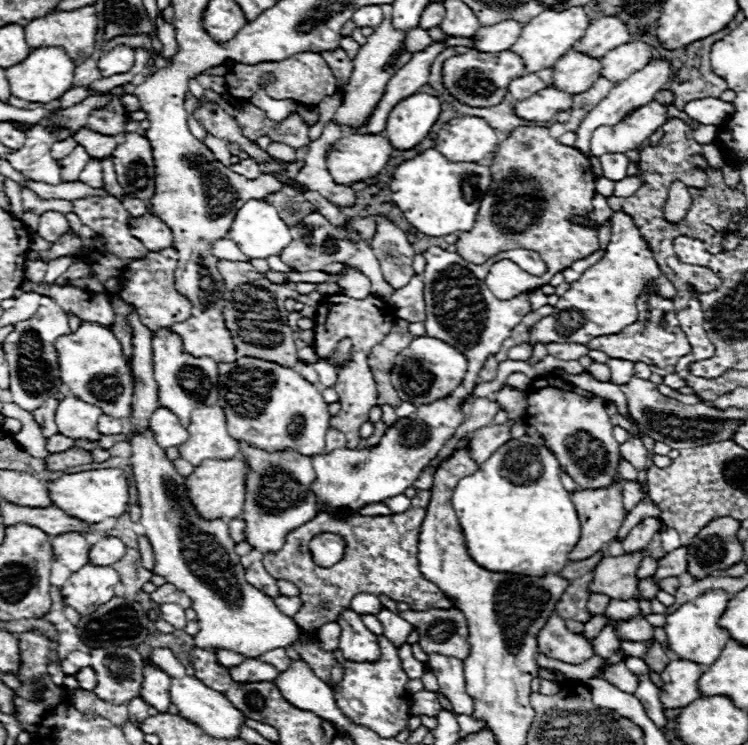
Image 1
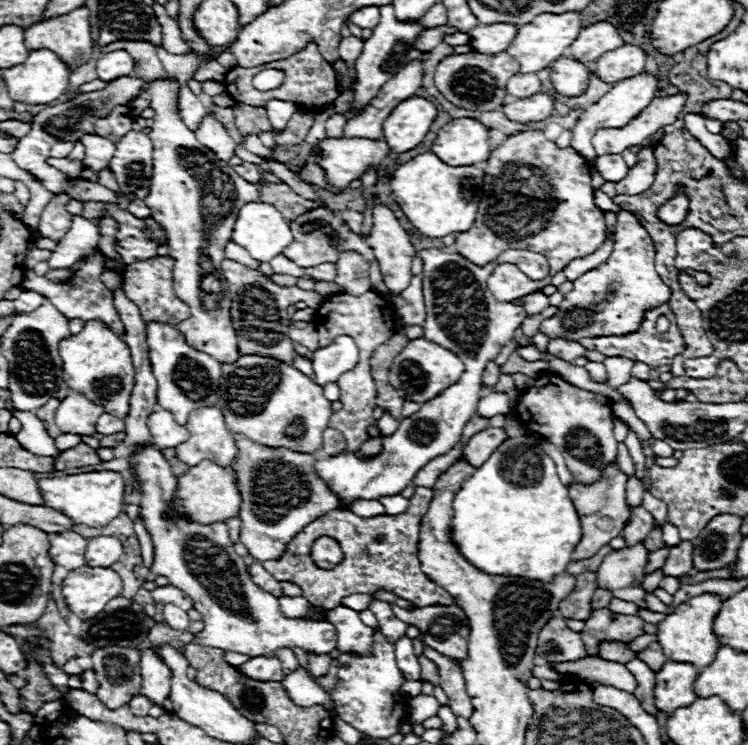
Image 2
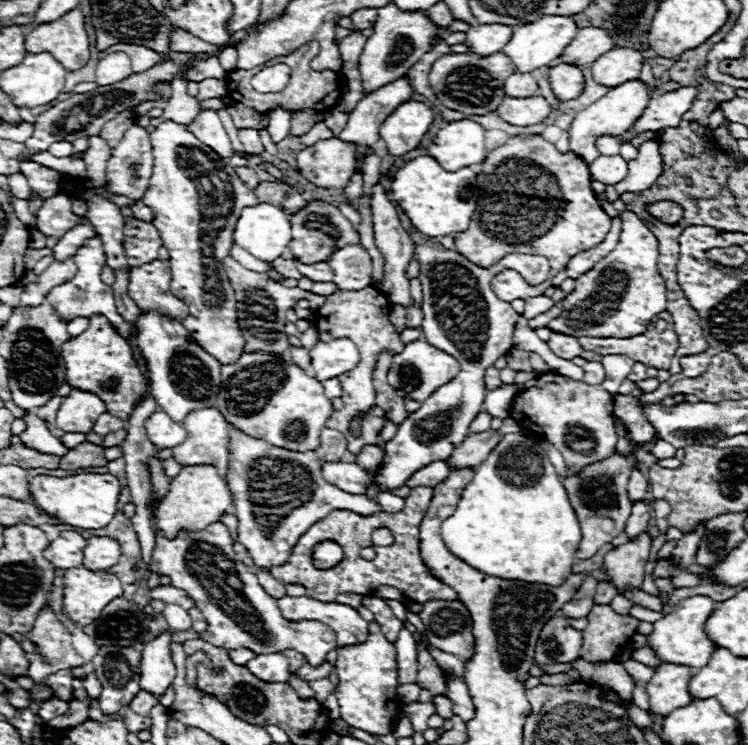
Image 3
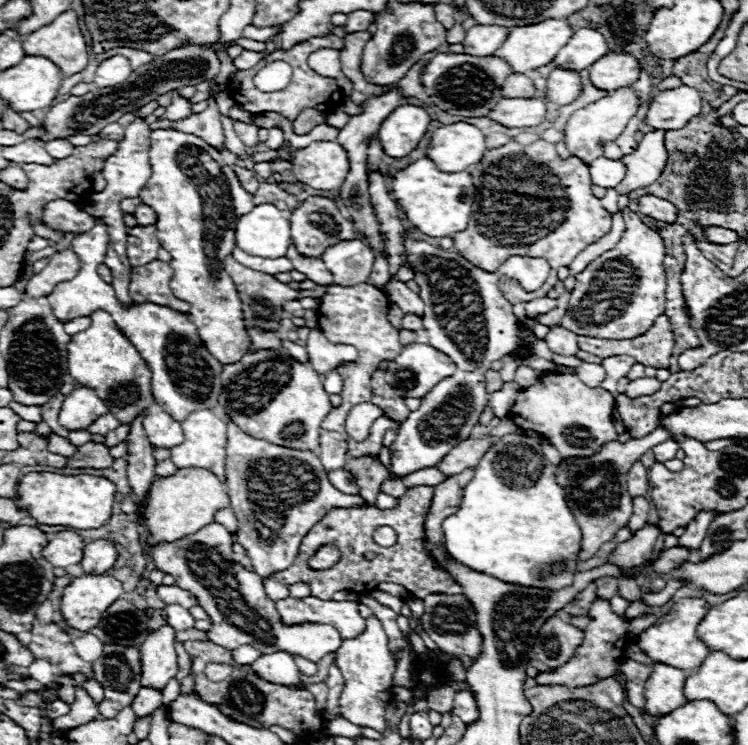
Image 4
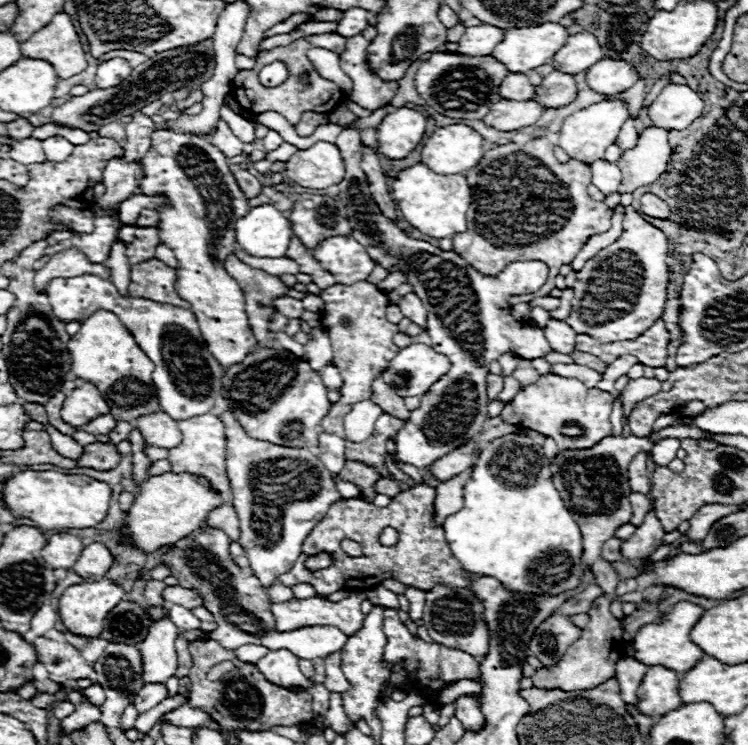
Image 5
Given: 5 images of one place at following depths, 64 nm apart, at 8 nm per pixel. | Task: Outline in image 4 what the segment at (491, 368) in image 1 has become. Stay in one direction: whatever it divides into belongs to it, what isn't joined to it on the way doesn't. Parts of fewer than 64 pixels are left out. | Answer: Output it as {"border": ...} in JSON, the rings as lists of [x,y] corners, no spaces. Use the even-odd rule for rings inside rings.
{"border":[[[488,370],[488,374],[486,374],[486,390],[488,390],[488,394],[500,390],[502,384],[504,384],[504,382],[500,380],[500,374],[498,374],[496,370]]]}

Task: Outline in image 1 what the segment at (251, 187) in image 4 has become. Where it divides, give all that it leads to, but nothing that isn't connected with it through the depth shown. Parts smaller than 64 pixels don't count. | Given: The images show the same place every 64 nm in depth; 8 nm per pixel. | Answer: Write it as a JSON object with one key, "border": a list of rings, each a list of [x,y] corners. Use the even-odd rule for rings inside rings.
{"border":[[[248,158],[248,160],[240,160],[238,164],[234,164],[234,166],[230,166],[230,168],[236,170],[236,174],[244,174],[246,178],[258,178],[258,176],[262,174],[258,162],[254,162],[252,158]]]}

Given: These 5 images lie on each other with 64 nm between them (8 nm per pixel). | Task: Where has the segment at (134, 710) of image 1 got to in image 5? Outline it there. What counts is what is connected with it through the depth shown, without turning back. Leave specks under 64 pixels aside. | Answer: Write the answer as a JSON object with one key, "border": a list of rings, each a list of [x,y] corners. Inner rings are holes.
{"border":[[[146,684],[140,694],[134,698],[134,706],[138,710],[138,714],[148,712],[150,708],[154,708],[156,704],[160,704],[164,698],[168,696],[168,690],[164,684]]]}

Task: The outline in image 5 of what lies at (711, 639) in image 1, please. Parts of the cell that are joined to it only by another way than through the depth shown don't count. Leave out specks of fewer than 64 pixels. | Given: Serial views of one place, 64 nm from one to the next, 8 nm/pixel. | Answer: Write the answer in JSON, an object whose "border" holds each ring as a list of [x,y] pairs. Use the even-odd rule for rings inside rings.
{"border":[[[682,600],[672,608],[672,612],[660,616],[658,622],[642,626],[634,638],[636,660],[640,660],[646,666],[666,666],[676,672],[692,670],[692,666],[696,666],[696,662],[700,662],[700,658],[704,658],[704,650],[700,650],[700,646],[696,646],[690,640],[690,632],[694,628],[694,624],[702,618],[702,614],[704,614],[702,606]]]}

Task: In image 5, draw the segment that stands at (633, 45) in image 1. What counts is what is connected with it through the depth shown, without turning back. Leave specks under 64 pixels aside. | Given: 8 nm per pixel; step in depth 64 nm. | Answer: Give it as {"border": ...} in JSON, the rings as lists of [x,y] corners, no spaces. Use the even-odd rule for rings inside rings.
{"border":[[[604,58],[604,60],[596,62],[596,66],[588,68],[586,82],[592,90],[614,96],[614,94],[624,92],[630,86],[634,86],[638,82],[638,72],[630,62]]]}

